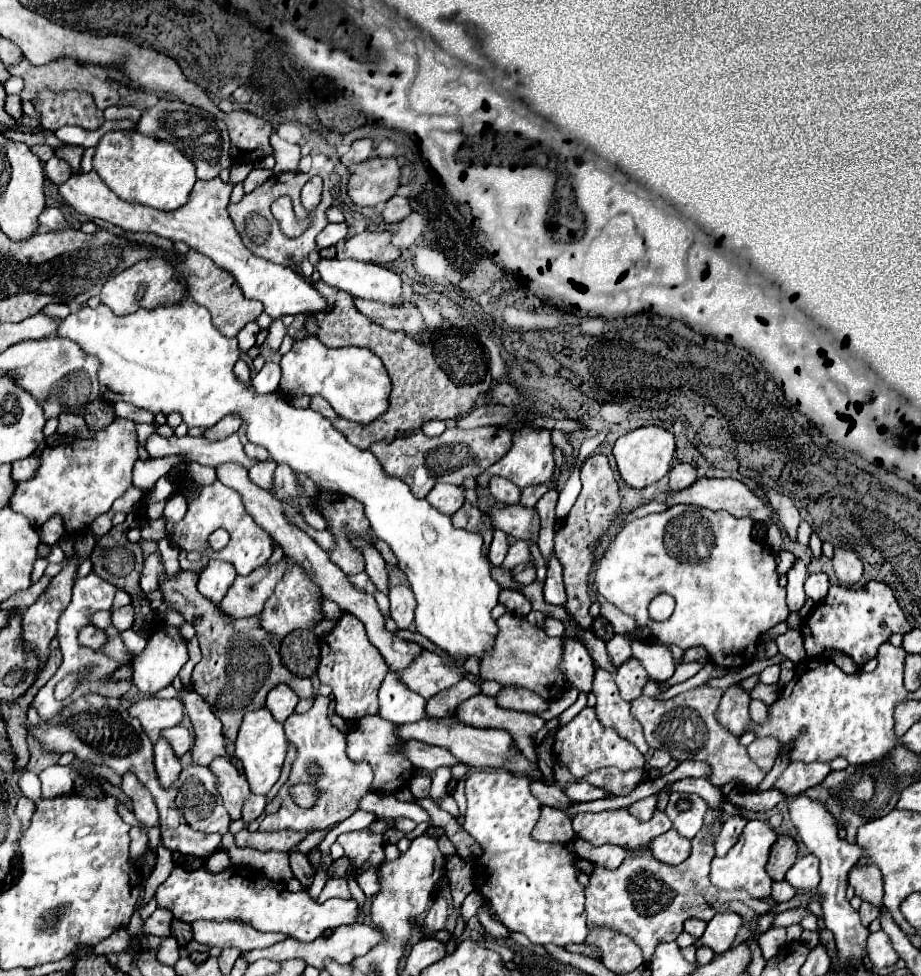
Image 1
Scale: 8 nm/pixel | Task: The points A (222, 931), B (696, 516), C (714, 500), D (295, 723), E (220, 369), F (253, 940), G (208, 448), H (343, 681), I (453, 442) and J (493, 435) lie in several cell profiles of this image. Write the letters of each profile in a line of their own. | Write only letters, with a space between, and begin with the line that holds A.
A F
B
C
D
E
G
H
I J

